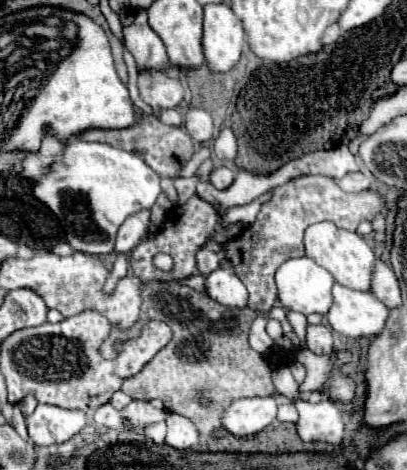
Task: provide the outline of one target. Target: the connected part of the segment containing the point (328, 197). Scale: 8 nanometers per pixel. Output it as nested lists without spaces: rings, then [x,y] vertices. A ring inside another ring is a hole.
[[[302,175],[296,181],[274,189],[272,199],[262,205],[256,221],[238,239],[224,243],[220,251],[210,251],[202,247],[196,255],[196,267],[200,275],[208,275],[218,269],[222,261],[230,261],[236,275],[248,289],[248,307],[260,313],[268,313],[278,301],[274,273],[284,261],[304,257],[304,231],[310,225],[332,221],[340,229],[356,231],[360,221],[372,221],[374,213],[382,211],[384,207],[378,193],[344,193],[330,177]]]

